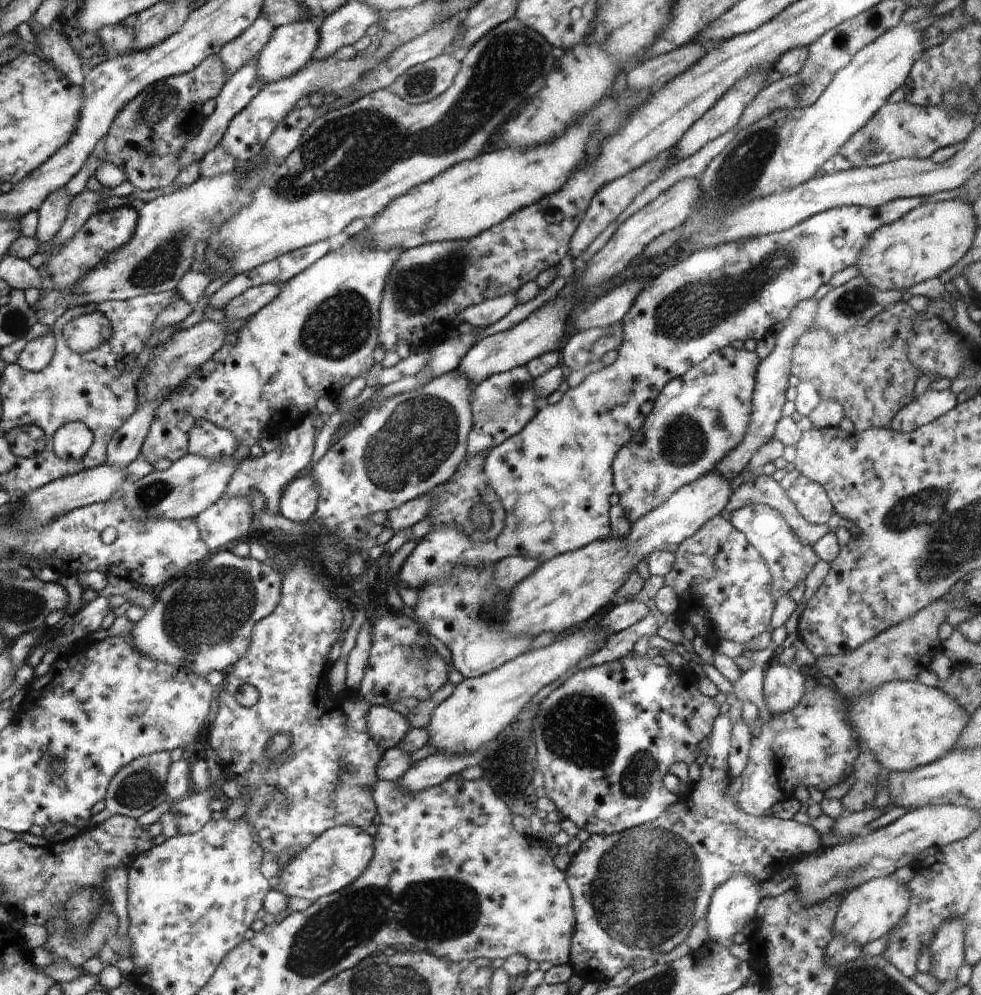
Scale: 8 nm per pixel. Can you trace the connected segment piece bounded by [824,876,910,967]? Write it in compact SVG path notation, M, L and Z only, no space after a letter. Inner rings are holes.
M891 876L886 878L872 878L870 882L865 882L860 886L851 890L843 898L842 904L838 909L836 918L834 920L834 937L828 943L826 948L826 954L824 954L824 962L828 966L840 967L844 966L846 962L856 962L861 958L862 949L865 944L885 938L902 920L904 914L908 910L908 904L910 904L910 892L906 885L901 885L894 880Z

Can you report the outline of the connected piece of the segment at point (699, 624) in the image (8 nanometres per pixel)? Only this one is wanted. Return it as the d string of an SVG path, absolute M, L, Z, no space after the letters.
M723 514L710 518L694 536L679 544L674 566L662 580L678 594L677 621L692 625L695 634L712 648L722 640L746 644L771 624L775 600L770 594L769 567Z

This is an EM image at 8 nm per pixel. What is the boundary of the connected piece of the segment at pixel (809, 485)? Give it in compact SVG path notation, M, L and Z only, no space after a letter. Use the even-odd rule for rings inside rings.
M799 475L790 488L786 490L788 498L792 504L796 504L796 510L802 514L802 518L806 522L814 524L827 524L828 519L835 514L835 510L826 490L806 478L806 476Z

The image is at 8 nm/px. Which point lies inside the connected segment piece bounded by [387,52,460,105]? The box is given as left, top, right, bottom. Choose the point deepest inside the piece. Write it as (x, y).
(425, 81)

